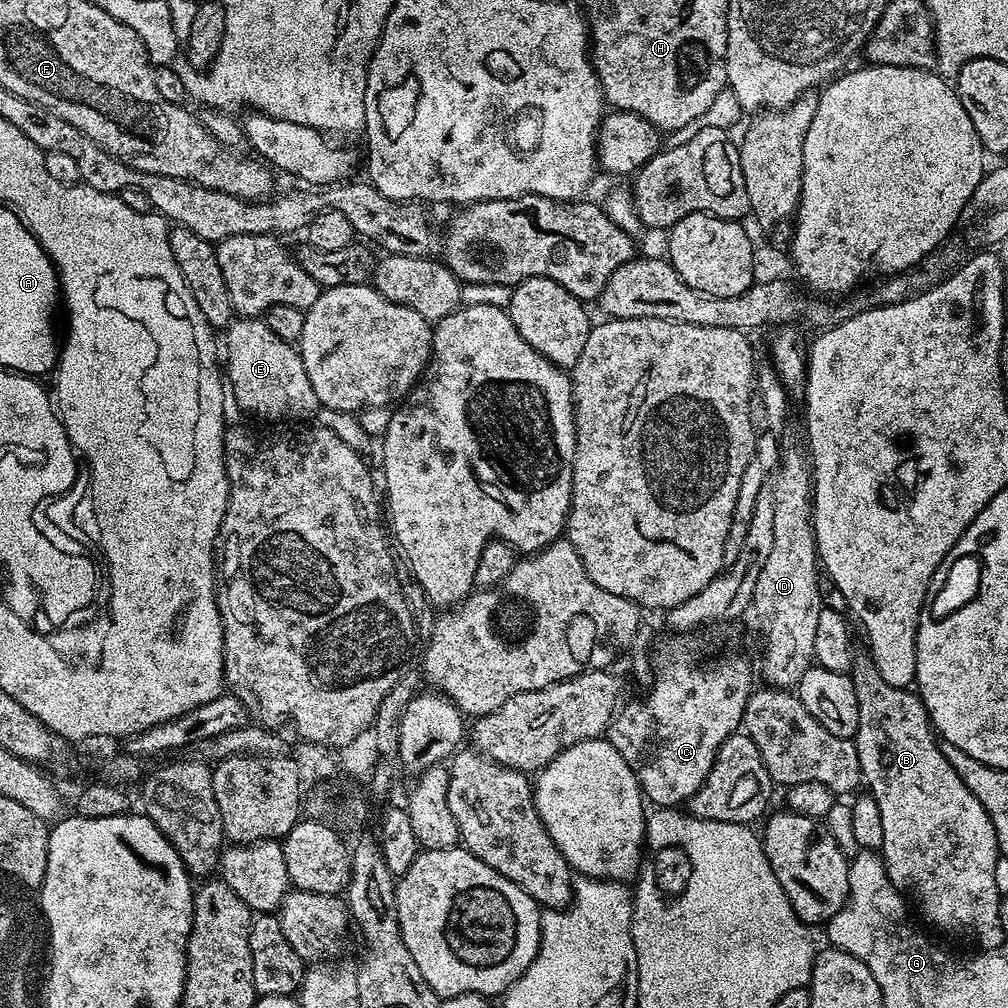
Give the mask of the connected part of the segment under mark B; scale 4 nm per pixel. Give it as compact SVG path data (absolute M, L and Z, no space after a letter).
M860 646L853 647L852 664L849 668L848 675L851 678L851 684L854 686L854 694L857 695L858 703L858 730L854 737L854 743L858 750L860 774L866 788L868 784L867 791L874 798L874 802L878 802L878 810L882 810L882 842L884 843L882 859L890 882L901 894L911 901L914 908L914 903L916 903L917 910L934 927L941 928L942 931L949 932L952 936L969 936L977 944L977 949L999 949L1001 947L999 944L1003 940L1006 940L1006 933L1002 930L1002 922L1000 921L1000 898L1002 894L998 890L998 886L994 886L994 862L998 855L998 849L996 846L994 826L990 822L990 818L986 814L982 802L978 802L978 798L974 798L974 794L970 794L970 790L966 790L966 782L962 782L962 778L958 778L954 766L950 766L950 762L946 762L946 758L942 754L940 744L931 725L931 720L928 717L928 711L925 710L925 706L917 693L909 689L890 686L882 678L881 674L878 673L877 664L873 662L871 651L864 646L861 646L861 648Z

